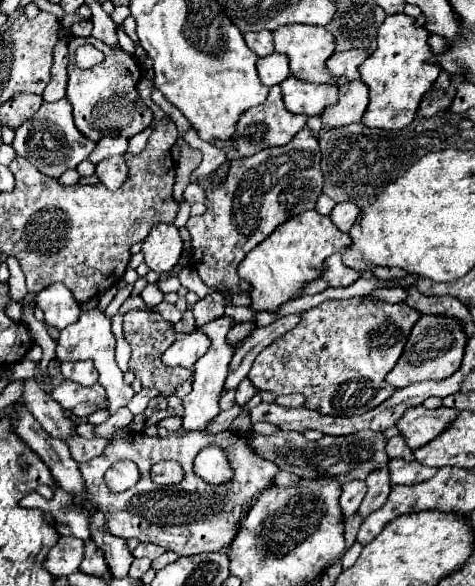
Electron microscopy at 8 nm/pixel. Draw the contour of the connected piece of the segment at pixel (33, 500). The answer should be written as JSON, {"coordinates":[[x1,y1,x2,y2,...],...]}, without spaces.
{"coordinates":[[58,484,55,485,54,496,51,500,45,499,39,493,33,491,25,495,20,506,25,508,38,508,49,512,57,522,60,535,73,535,84,542,90,539,88,519,86,515,72,506,72,496,65,492]]}

